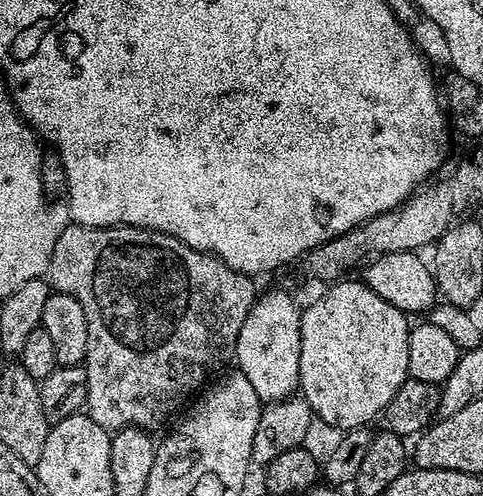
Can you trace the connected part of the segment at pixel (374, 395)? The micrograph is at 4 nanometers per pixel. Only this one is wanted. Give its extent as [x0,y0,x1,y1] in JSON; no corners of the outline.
[298,281,411,433]

